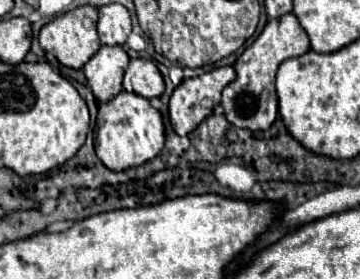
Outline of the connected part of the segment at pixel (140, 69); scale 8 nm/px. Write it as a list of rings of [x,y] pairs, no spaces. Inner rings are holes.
[[[135,58],[129,62],[121,92],[135,92],[143,98],[155,98],[155,96],[161,96],[163,90],[165,90],[163,76],[153,62],[143,58]]]

